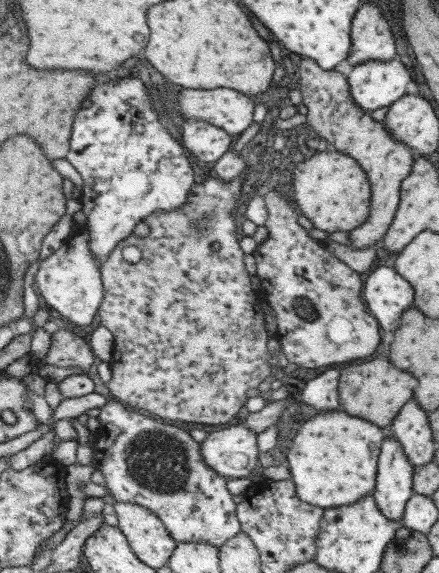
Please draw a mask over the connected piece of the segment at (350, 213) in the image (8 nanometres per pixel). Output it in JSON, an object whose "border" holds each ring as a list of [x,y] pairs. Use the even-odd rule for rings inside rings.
{"border":[[[331,149],[318,152],[313,157],[304,159],[298,165],[292,180],[293,189],[297,204],[307,216],[316,229],[322,229],[329,234],[333,231],[347,231],[358,228],[365,223],[370,213],[370,191],[368,185],[368,174],[357,159],[352,158],[348,153]]]}

